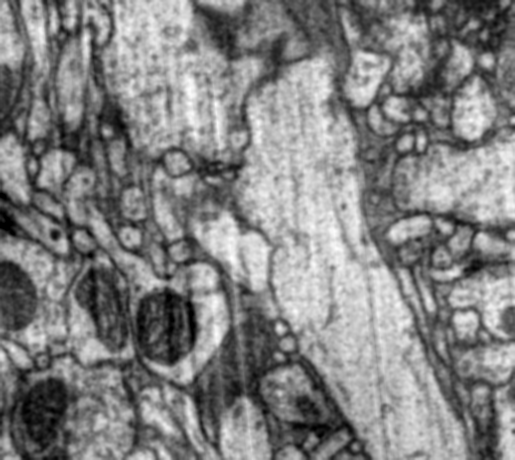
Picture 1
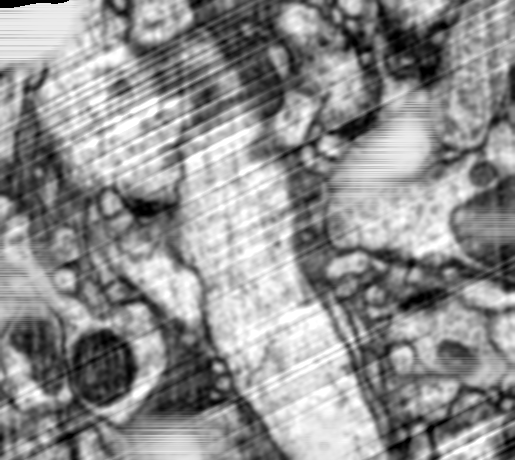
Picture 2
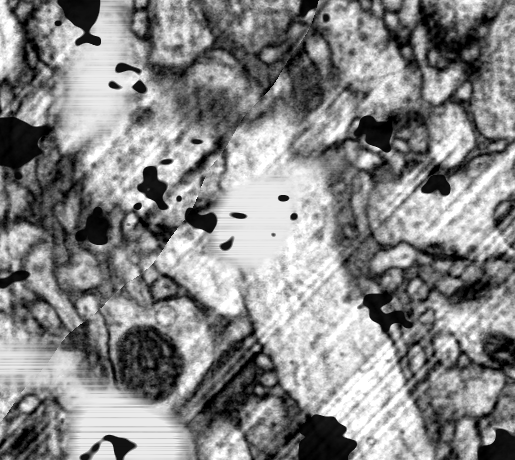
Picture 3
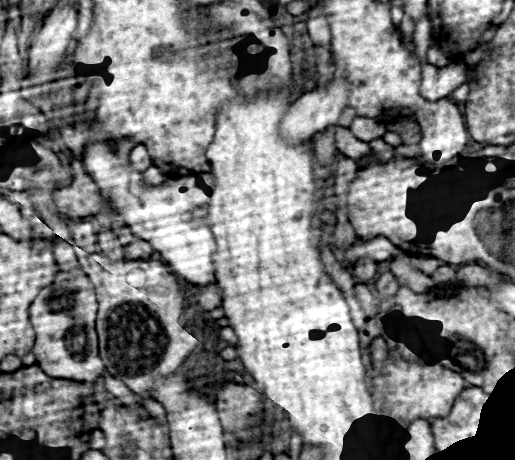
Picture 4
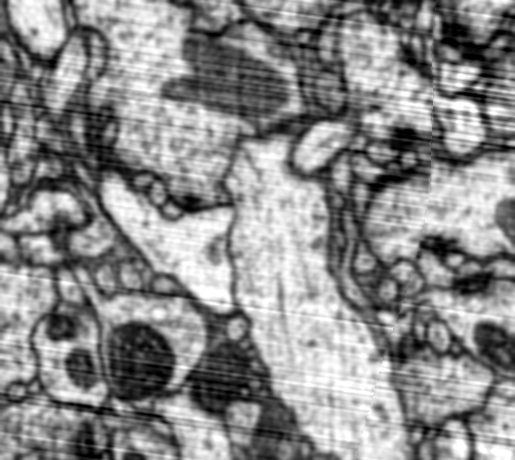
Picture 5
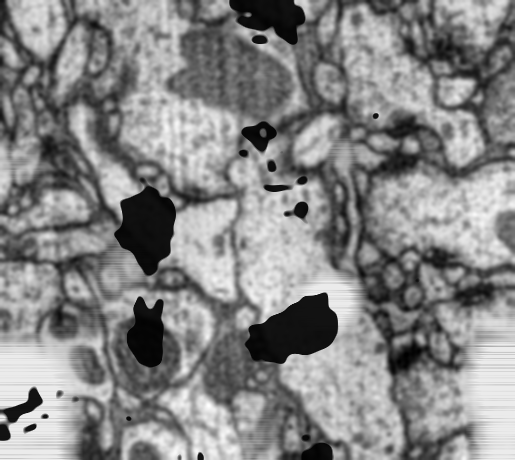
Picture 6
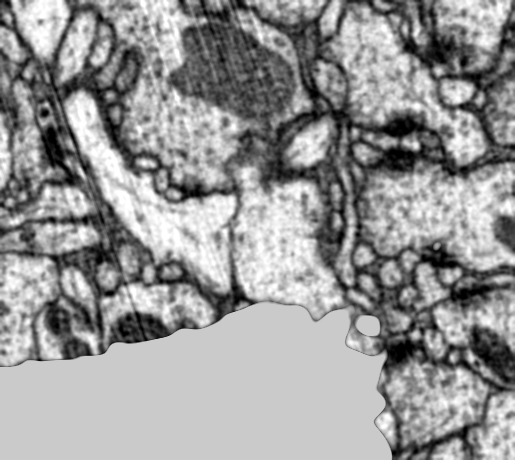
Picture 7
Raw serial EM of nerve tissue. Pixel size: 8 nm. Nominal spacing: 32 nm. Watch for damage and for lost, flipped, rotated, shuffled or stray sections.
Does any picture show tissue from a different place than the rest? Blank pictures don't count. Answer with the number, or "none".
none

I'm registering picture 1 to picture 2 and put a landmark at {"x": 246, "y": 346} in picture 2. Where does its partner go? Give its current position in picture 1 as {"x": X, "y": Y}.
{"x": 309, "y": 308}

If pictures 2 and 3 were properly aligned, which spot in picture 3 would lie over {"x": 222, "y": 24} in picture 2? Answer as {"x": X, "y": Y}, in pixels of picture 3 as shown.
{"x": 241, "y": 48}

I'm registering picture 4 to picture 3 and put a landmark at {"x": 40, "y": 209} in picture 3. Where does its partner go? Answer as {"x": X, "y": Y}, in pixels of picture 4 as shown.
{"x": 49, "y": 130}

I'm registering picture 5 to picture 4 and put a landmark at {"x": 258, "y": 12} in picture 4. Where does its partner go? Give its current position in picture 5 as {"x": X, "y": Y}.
{"x": 267, "y": 41}

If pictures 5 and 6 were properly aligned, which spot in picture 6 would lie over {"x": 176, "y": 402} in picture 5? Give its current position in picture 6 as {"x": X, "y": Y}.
{"x": 183, "y": 396}

